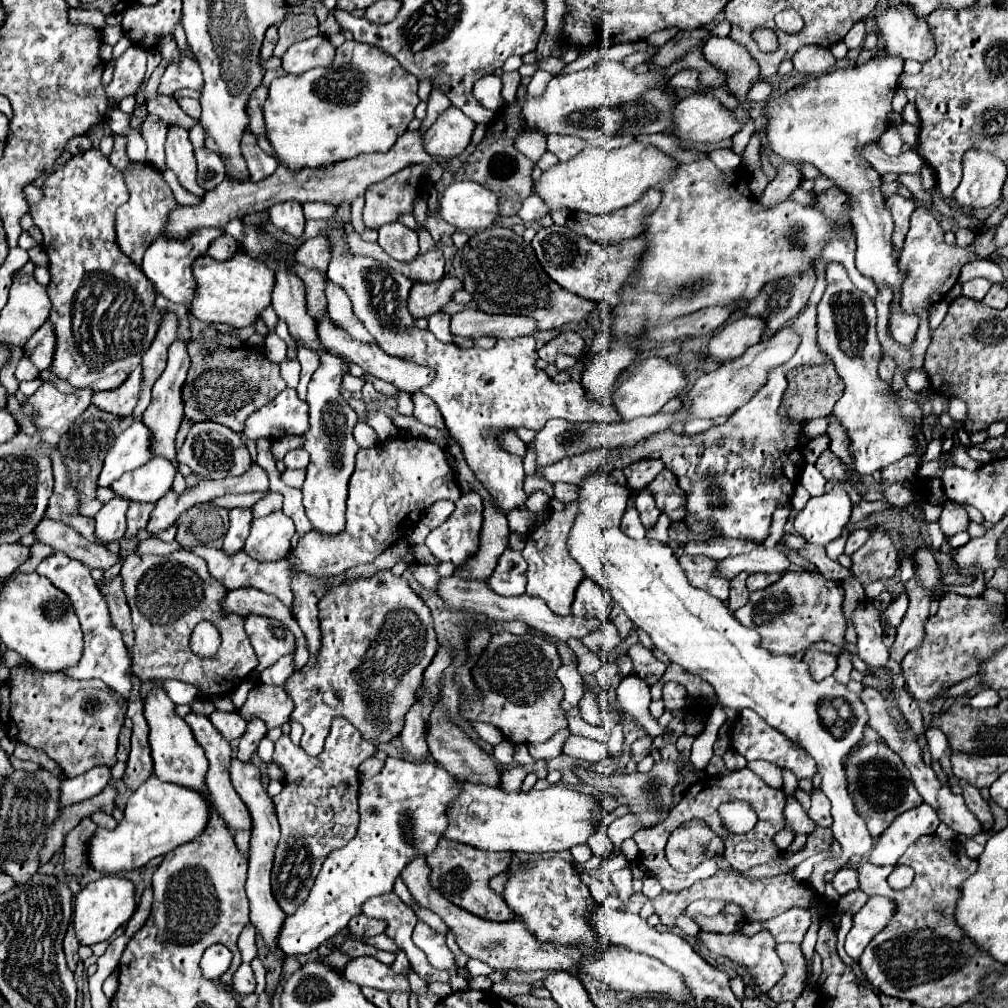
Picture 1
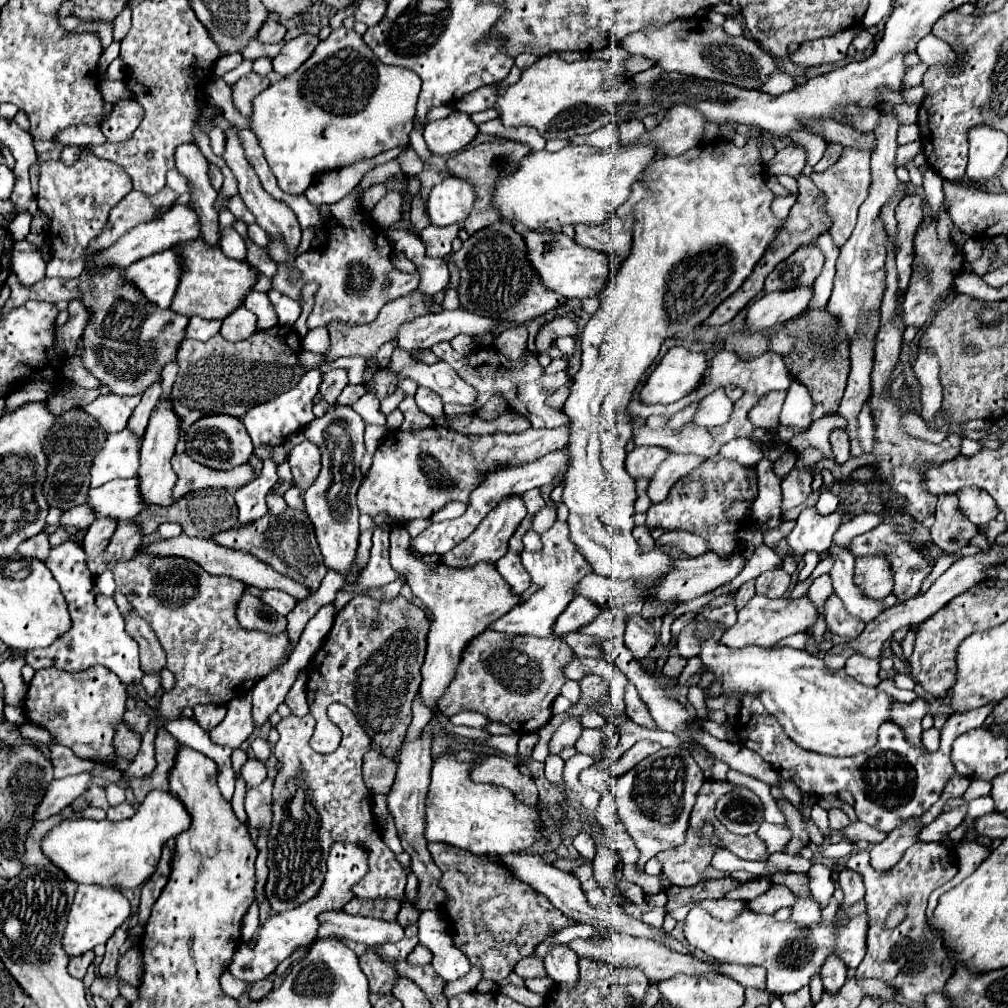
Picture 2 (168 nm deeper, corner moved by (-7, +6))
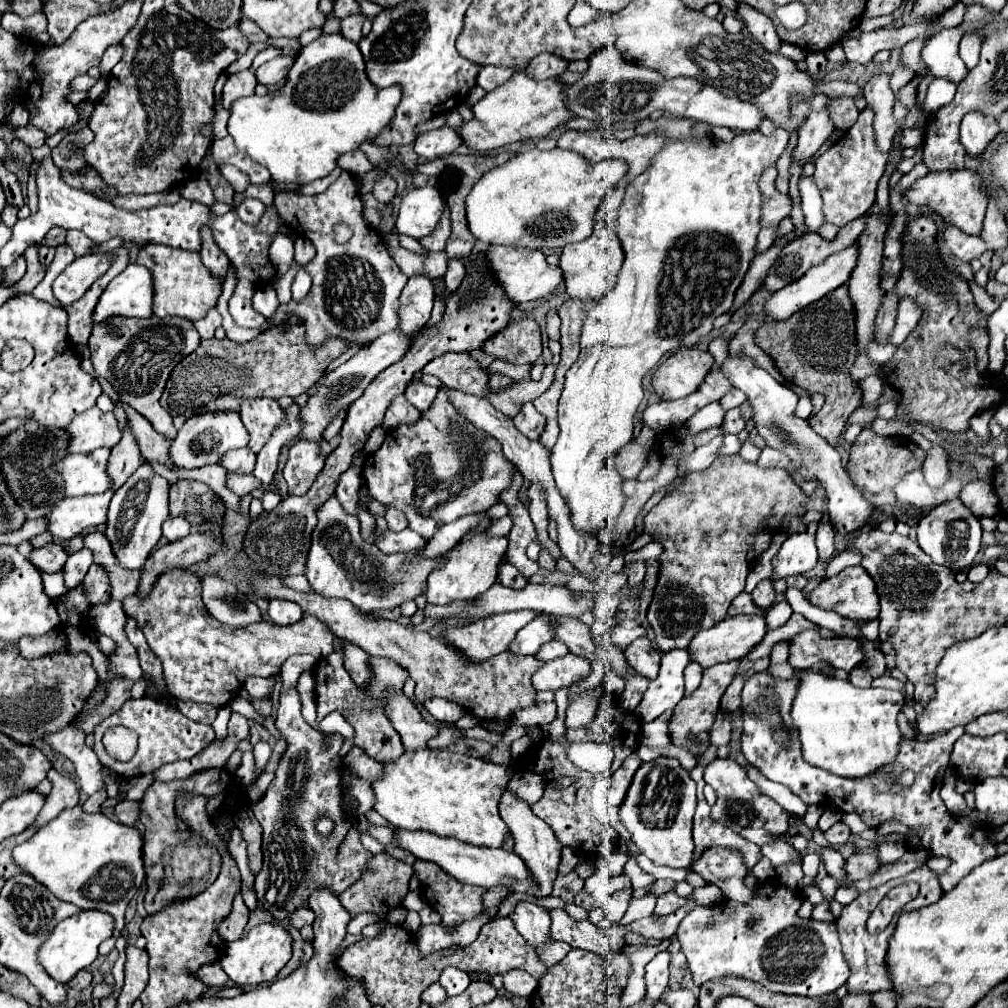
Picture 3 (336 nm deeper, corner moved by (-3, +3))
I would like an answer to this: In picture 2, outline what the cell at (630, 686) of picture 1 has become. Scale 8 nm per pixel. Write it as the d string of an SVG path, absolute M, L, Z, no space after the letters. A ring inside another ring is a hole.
M694 730L694 738L714 758L726 762L732 770L742 772L746 776L752 776L756 780L762 780L768 786L780 786L778 772L774 768L770 768L770 764L766 764L766 760L762 760L756 752L748 750L746 746L734 744L734 742L726 742L726 740L718 740L718 738L710 736L704 730Z

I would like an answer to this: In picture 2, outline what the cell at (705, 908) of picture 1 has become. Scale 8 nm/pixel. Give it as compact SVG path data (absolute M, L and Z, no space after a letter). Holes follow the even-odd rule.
M760 878L760 880L754 880L754 882L746 882L746 884L742 884L740 888L734 888L732 892L728 892L724 898L748 902L748 900L764 894L764 892L770 888L770 884L772 884L770 878Z

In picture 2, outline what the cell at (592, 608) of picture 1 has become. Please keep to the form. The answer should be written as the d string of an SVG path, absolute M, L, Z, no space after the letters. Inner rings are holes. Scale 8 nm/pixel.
M576 596L568 604L568 608L558 616L558 620L554 622L554 634L556 636L566 636L570 632L576 632L582 626L586 626L592 620L596 620L596 616L600 612L602 610L596 604L592 604L590 600L586 600L584 596Z

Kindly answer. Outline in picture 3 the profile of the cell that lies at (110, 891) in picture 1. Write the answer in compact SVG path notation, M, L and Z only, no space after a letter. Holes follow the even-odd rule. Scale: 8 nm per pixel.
M80 911L64 921L60 921L50 939L46 939L46 943L40 947L38 951L38 961L44 965L44 969L58 979L60 983L68 983L80 969L86 969L98 955L98 945L112 937L112 929L114 929L114 917L106 911Z

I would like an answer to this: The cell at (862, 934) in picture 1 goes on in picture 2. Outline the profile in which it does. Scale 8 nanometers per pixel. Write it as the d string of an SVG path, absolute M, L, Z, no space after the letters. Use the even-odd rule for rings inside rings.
M694 906L684 920L684 936L692 948L718 962L766 968L766 988L774 996L798 992L798 988L810 986L812 978L822 970L828 954L842 958L846 968L858 968L866 952L866 928L868 920L862 914L846 920L844 924L838 924L838 918L834 916L834 922L824 922L824 918L820 918L814 928L802 928L790 920L778 922L774 916L752 910L744 910L732 922L720 922L700 906Z

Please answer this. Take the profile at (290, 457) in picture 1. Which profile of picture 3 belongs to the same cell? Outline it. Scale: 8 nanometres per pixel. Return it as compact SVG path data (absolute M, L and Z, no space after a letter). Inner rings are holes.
M304 439L294 443L288 453L288 461L284 465L284 479L288 483L288 493L304 495L316 481L318 473L322 471L324 461L326 455L320 451L318 443Z

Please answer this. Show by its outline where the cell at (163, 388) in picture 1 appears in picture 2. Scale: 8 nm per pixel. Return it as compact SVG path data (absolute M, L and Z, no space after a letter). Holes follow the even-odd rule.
M166 398L164 402L160 402L158 410L152 412L150 424L146 428L144 434L144 442L142 442L142 450L140 450L140 468L138 468L138 490L142 496L144 506L170 506L174 502L172 498L172 488L178 480L176 472L172 470L170 458L174 454L174 446L178 442L178 434L180 434L180 420L174 414L170 400Z

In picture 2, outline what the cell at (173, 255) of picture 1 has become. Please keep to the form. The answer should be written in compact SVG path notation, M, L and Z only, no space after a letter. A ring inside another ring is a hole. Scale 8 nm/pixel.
M172 248L142 258L124 270L124 282L134 284L158 308L168 308L182 272L178 258Z

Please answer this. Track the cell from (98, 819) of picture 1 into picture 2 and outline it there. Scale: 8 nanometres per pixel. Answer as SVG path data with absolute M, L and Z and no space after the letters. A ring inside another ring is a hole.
M122 802L114 808L108 808L108 820L126 820L130 816L134 816L134 808L128 802Z

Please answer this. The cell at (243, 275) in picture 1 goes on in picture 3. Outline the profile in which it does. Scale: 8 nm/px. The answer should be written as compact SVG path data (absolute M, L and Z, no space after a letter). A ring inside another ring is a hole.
M146 245L136 263L150 267L154 275L154 315L158 317L184 317L188 321L204 319L206 313L216 307L222 295L222 281L214 277L200 261L196 251L184 251L166 245Z

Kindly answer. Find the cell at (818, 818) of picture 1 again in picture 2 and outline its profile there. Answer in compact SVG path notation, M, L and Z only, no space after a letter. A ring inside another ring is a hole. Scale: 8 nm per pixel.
M832 808L832 810L828 810L828 816L830 816L830 828L832 830L842 830L842 828L846 828L848 824L850 824L850 820L848 820L848 816L842 812L842 810L838 810L838 808Z

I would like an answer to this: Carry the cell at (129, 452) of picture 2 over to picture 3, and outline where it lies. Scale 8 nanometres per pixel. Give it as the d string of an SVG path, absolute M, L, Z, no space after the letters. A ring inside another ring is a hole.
M100 447L90 453L68 455L62 463L56 465L56 471L64 477L64 495L88 495L104 493L112 487L112 477L108 475L108 457L110 449Z

